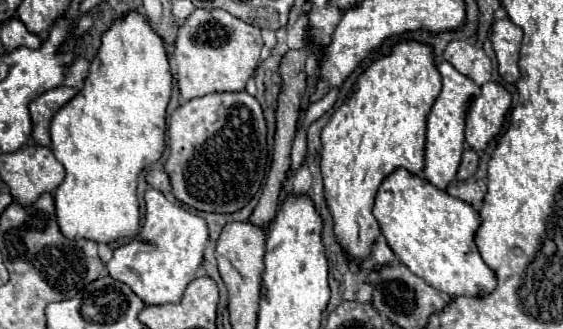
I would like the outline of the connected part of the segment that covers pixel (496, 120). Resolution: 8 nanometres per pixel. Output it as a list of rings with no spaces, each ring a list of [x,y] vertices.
[[[489,81],[481,87],[481,95],[471,101],[467,111],[465,141],[473,151],[483,151],[499,135],[509,109],[511,95],[501,85]]]

